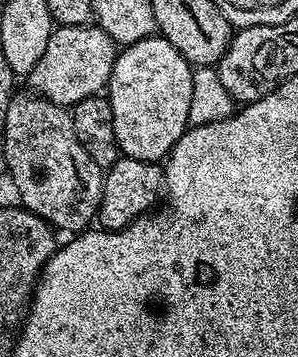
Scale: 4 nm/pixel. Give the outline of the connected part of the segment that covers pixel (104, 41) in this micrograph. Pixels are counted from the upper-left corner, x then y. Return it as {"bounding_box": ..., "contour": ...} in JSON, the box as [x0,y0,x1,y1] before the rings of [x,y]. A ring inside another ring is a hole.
{"bounding_box":[28,24,116,108],"contour":[[[97,24],[55,25],[44,56],[36,60],[36,68],[28,76],[29,89],[57,106],[72,108],[80,100],[101,95],[109,87],[115,57],[116,43]]]}

